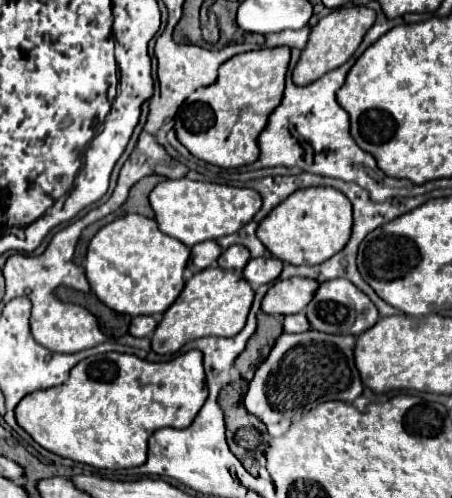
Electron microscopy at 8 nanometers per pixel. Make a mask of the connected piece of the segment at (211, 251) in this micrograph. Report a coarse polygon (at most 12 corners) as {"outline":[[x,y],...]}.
{"outline":[[199,243],[191,247],[189,269],[203,271],[217,261],[221,247]]}

